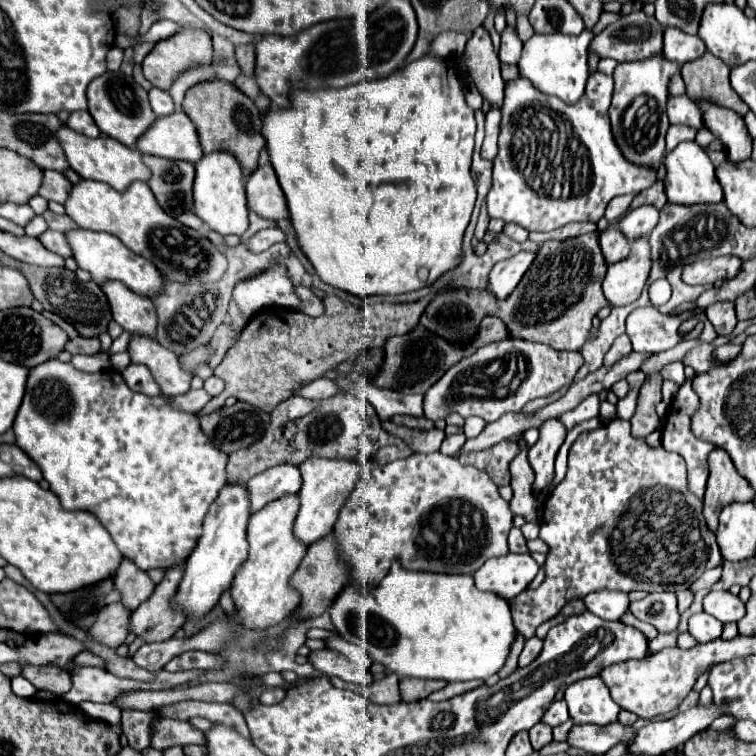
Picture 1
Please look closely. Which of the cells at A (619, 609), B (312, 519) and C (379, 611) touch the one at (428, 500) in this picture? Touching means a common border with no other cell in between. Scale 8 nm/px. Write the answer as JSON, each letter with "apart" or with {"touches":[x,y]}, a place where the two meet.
{"A":"apart","B":{"touches":[348,496]},"C":{"touches":[406,570]}}

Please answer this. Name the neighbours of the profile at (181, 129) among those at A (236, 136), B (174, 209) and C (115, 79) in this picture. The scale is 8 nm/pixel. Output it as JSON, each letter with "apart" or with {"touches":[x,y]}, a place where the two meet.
{"A":{"touches":[195,130]},"B":{"touches":[169,158]},"C":{"touches":[145,131]}}

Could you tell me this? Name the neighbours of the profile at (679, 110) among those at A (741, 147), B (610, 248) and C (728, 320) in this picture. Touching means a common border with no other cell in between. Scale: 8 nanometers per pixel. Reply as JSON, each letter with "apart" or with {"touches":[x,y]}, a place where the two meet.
{"A":{"touches":[700,114]},"B":"apart","C":"apart"}

